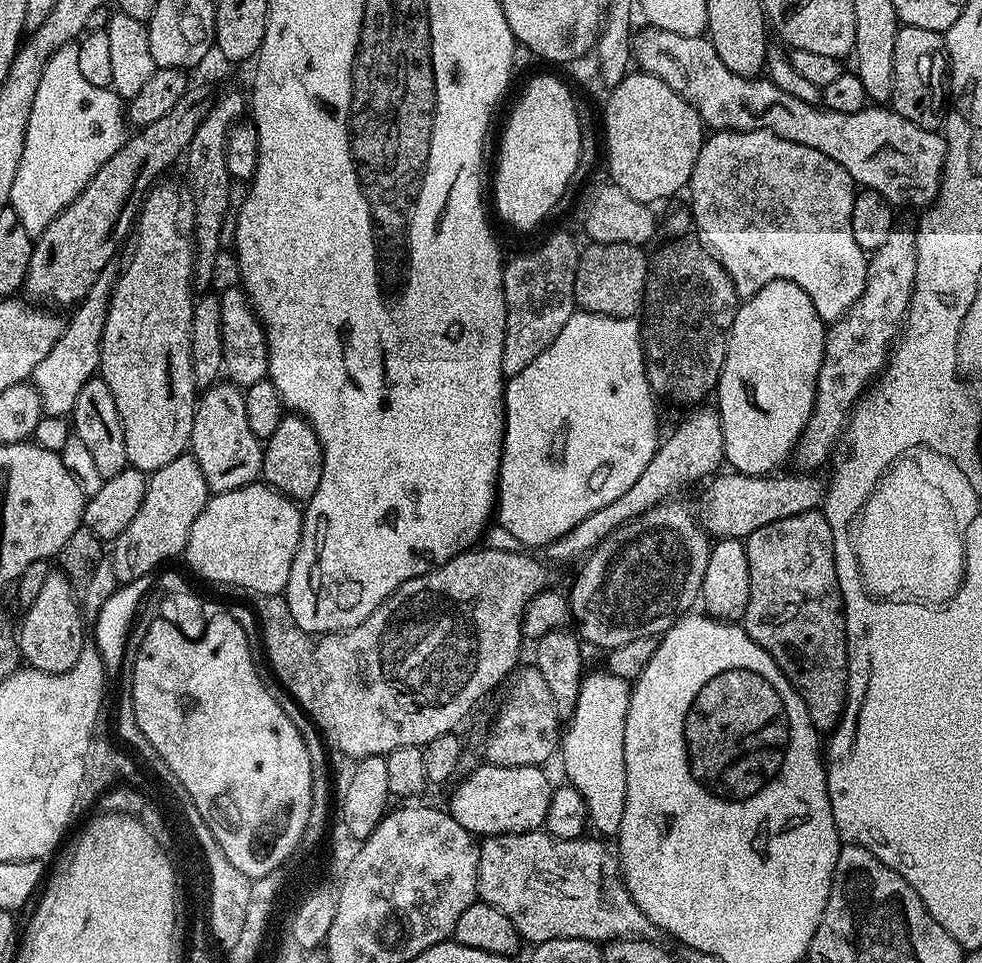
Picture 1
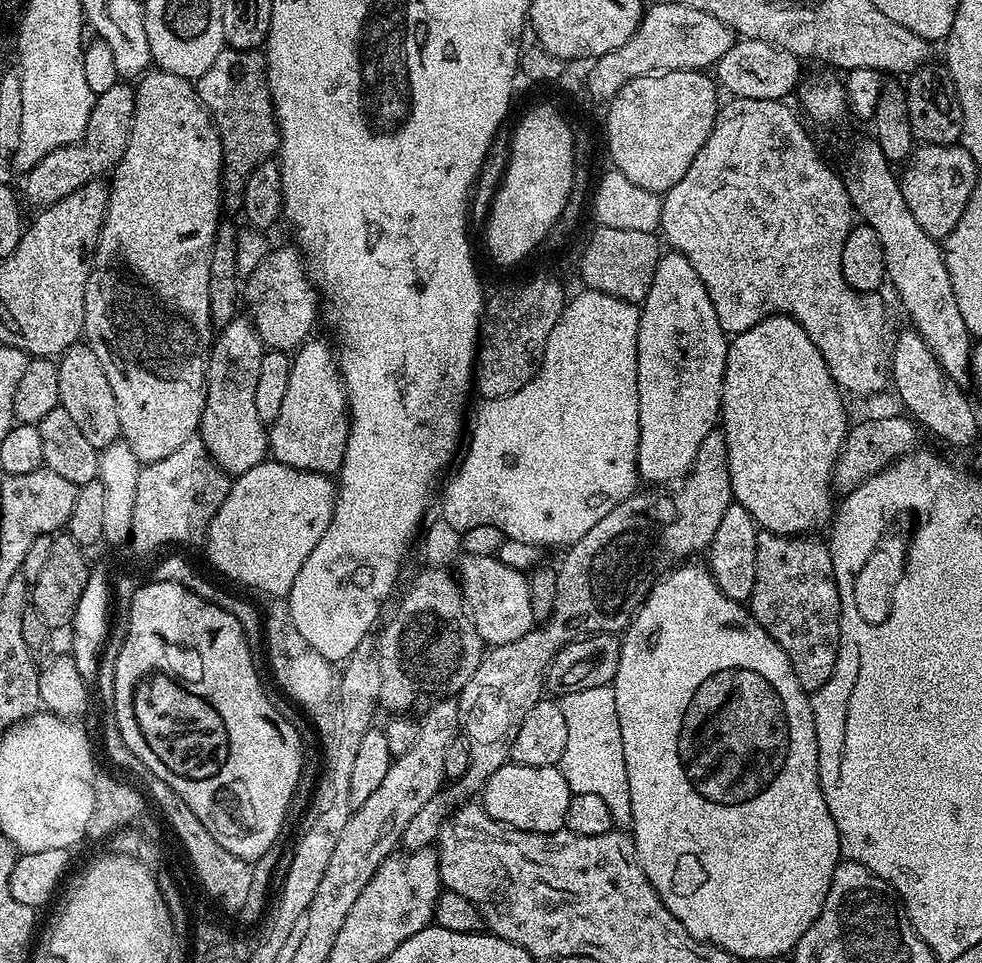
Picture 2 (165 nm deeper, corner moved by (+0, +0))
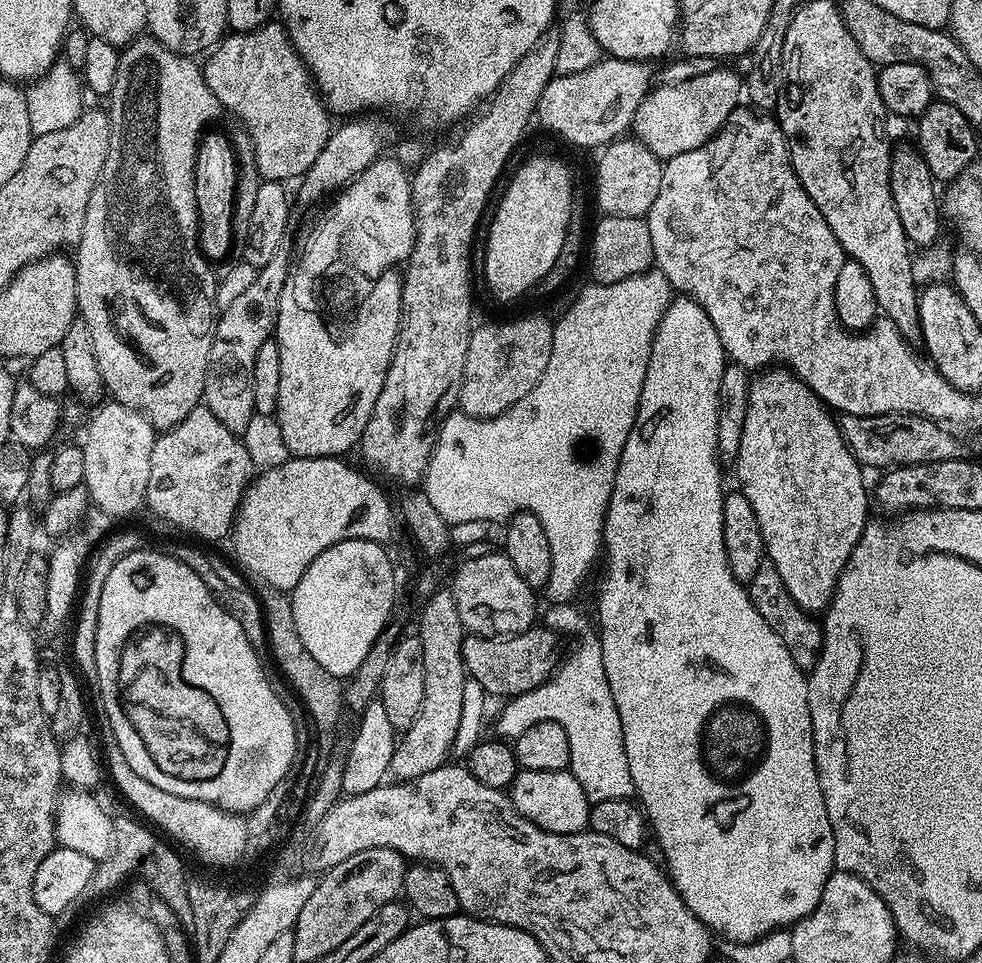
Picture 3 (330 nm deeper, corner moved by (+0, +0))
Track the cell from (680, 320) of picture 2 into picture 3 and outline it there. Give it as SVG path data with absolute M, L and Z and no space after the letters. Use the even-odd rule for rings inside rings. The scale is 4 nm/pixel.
M677 295L668 303L666 314L662 314L656 327L656 333L650 346L650 358L646 366L646 378L642 382L642 394L636 407L636 421L630 430L630 438L626 438L626 446L622 446L622 458L618 462L618 470L614 474L614 490L610 494L610 502L604 515L602 541L604 573L600 576L600 593L596 596L597 621L595 620L595 623L598 625L598 635L602 646L602 666L606 670L606 682L610 682L610 694L614 694L614 706L618 706L618 718L622 718L622 738L626 746L626 762L630 762L630 778L634 778L634 796L644 810L651 835L654 840L656 836L657 842L660 843L660 852L664 855L662 864L666 869L666 875L672 881L682 902L686 902L688 909L704 923L705 928L711 930L717 937L719 937L718 935L725 936L728 940L737 940L740 944L748 944L751 940L760 940L763 936L770 935L775 928L786 927L785 929L787 929L789 926L796 925L802 918L809 916L814 910L814 906L818 906L818 898L822 898L822 890L832 876L836 859L834 858L834 830L830 826L830 814L826 814L826 802L822 794L822 786L818 782L816 763L814 762L814 738L810 722L808 678L805 669L797 666L794 658L790 658L790 650L786 650L786 646L782 646L782 638L778 638L778 634L774 634L774 630L770 630L770 622L766 622L766 618L762 618L762 614L758 614L758 610L754 610L754 602L750 602L747 587L734 578L726 558L726 542L722 534L722 506L726 487L724 488L724 480L720 477L722 461L716 450L718 446L718 386L725 367L724 347L718 338L718 330L714 330L714 322L710 322L706 310L702 310L702 306L698 306L698 302L694 302L689 296Z

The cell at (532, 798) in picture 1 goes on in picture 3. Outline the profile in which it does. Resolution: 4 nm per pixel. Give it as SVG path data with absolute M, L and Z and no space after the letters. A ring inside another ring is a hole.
M570 770L517 771L512 787L507 789L506 795L518 814L525 816L531 824L544 832L573 836L575 832L582 832L588 828L588 815L592 804L586 790L582 790L582 782L578 782L578 778L574 778Z

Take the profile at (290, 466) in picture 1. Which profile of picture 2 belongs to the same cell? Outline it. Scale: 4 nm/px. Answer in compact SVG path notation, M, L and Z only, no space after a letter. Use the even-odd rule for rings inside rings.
M317 338L295 349L291 357L290 383L278 418L268 428L268 450L271 459L307 472L339 473L344 465L348 441L348 396L338 367L338 356L328 344Z

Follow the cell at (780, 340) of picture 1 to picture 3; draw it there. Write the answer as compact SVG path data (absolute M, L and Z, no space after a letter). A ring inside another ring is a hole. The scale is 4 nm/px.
M780 366L769 367L767 370L761 371L757 376L760 377L757 380L755 377L750 383L750 398L746 406L746 426L742 426L742 442L734 461L736 480L740 483L737 484L738 491L748 499L750 506L754 509L754 515L758 517L758 530L762 530L767 563L772 564L774 570L778 570L778 578L782 578L790 598L794 598L794 602L803 612L820 614L827 609L832 600L832 595L836 593L838 578L842 574L842 570L846 566L846 562L850 558L858 538L864 533L865 524L869 523L870 488L869 485L868 488L864 485L863 474L865 475L865 473L862 471L862 465L857 462L852 451L848 449L848 443L844 441L844 436L840 432L837 417L833 415L823 400L819 400L816 397L814 390L810 390L810 386L806 386L794 373Z

